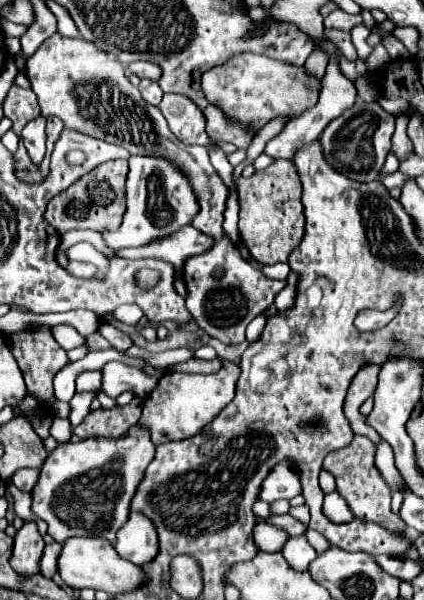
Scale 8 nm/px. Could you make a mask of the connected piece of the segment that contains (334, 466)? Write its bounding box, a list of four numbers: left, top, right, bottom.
[323,435,407,533]

